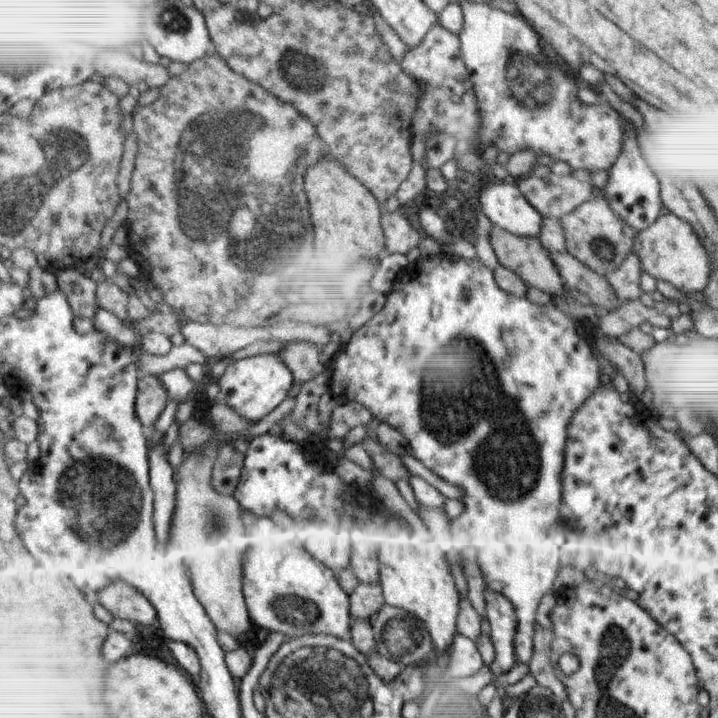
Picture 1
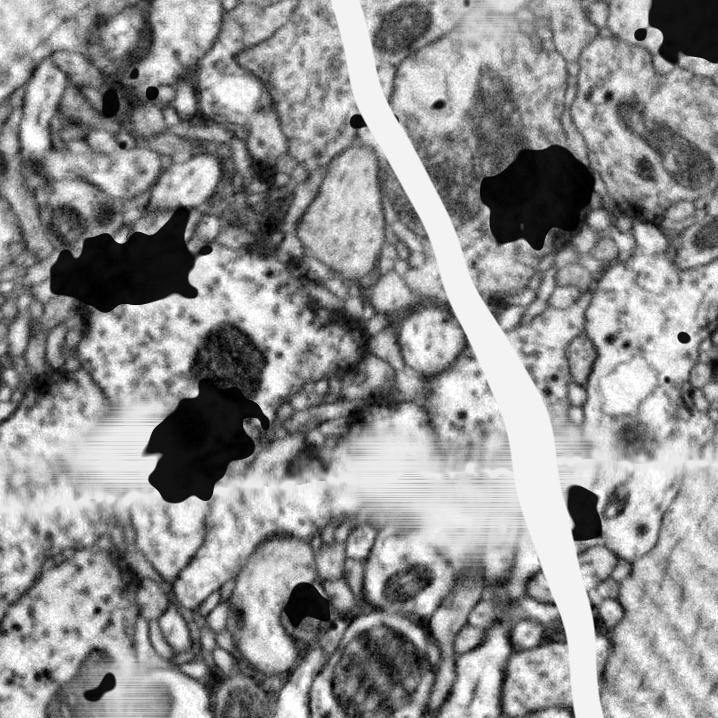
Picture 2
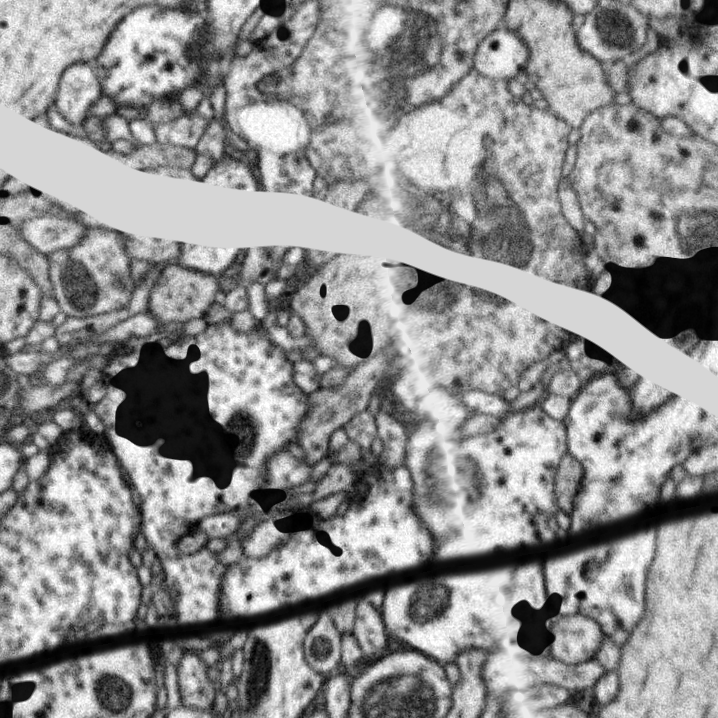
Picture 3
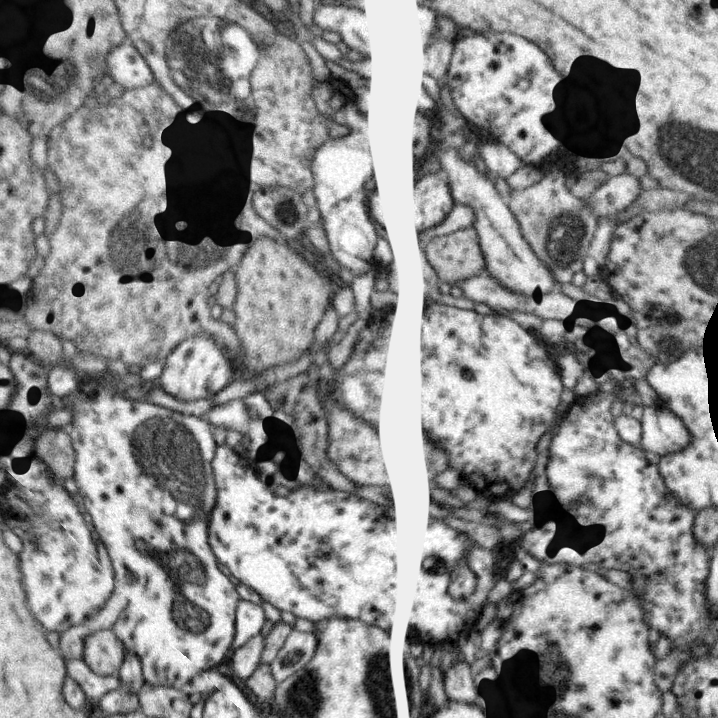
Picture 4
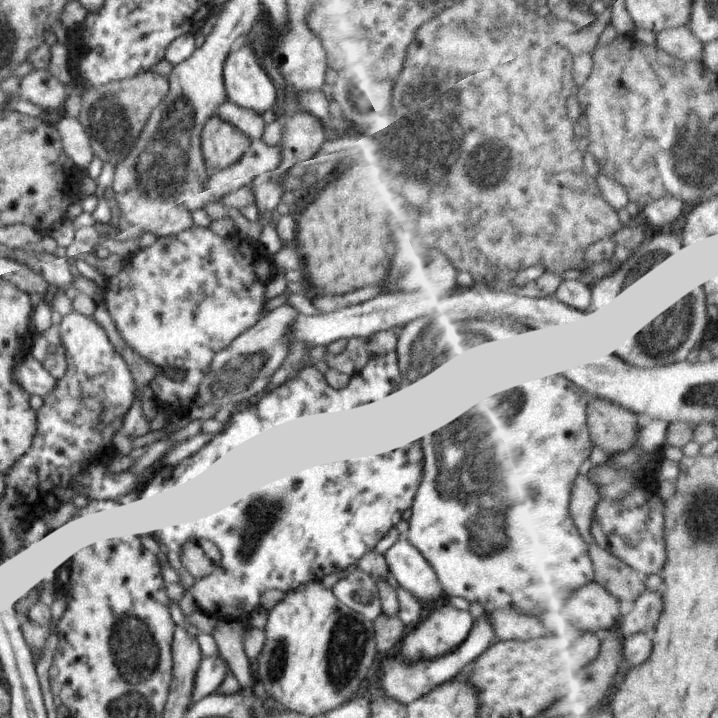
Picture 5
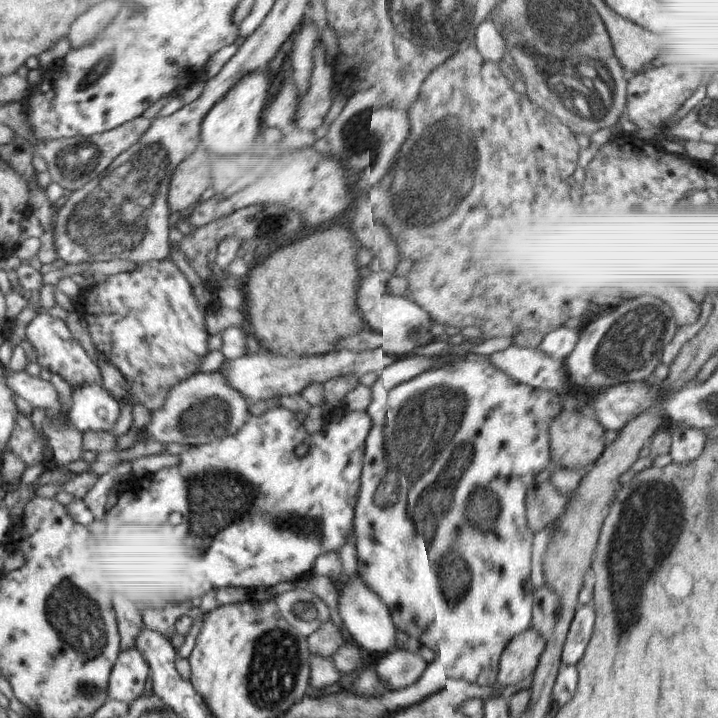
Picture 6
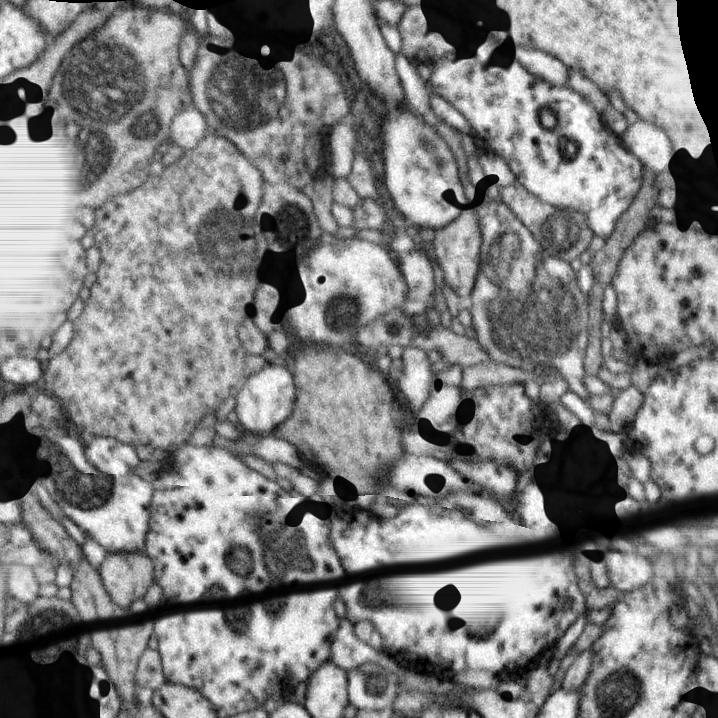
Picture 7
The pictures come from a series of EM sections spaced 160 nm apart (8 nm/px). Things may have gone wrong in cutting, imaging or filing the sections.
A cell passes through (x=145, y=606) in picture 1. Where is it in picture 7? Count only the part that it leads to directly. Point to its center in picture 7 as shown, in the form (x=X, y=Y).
(x=188, y=709)

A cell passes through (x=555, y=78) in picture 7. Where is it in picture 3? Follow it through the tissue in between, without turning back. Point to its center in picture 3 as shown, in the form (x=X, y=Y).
(x=79, y=91)

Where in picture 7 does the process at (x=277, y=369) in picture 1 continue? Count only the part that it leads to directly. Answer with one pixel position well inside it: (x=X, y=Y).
(x=269, y=398)

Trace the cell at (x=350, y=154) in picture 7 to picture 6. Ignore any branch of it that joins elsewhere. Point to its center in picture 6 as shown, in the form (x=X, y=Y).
(x=312, y=104)

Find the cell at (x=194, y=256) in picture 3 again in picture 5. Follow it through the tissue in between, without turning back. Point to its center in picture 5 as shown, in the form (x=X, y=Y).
(x=245, y=82)

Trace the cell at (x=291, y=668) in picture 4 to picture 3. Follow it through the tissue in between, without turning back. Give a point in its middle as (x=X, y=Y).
(x=320, y=642)

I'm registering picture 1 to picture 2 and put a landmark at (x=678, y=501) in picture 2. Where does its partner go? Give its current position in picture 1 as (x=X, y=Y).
(x=29, y=552)

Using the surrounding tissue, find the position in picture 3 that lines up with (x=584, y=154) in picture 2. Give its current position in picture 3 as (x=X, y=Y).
(x=588, y=216)

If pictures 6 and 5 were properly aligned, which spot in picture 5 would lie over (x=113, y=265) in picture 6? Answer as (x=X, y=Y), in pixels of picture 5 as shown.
(x=142, y=246)

